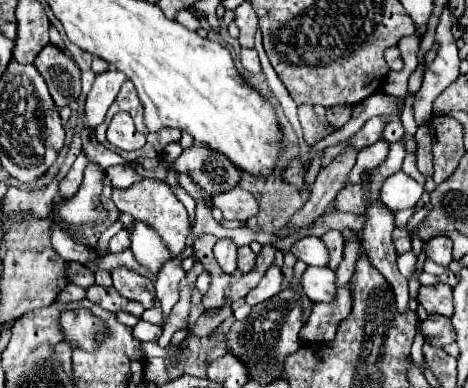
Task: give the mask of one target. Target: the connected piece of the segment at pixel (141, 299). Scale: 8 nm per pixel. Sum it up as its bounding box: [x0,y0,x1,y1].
[112,267,156,309]

